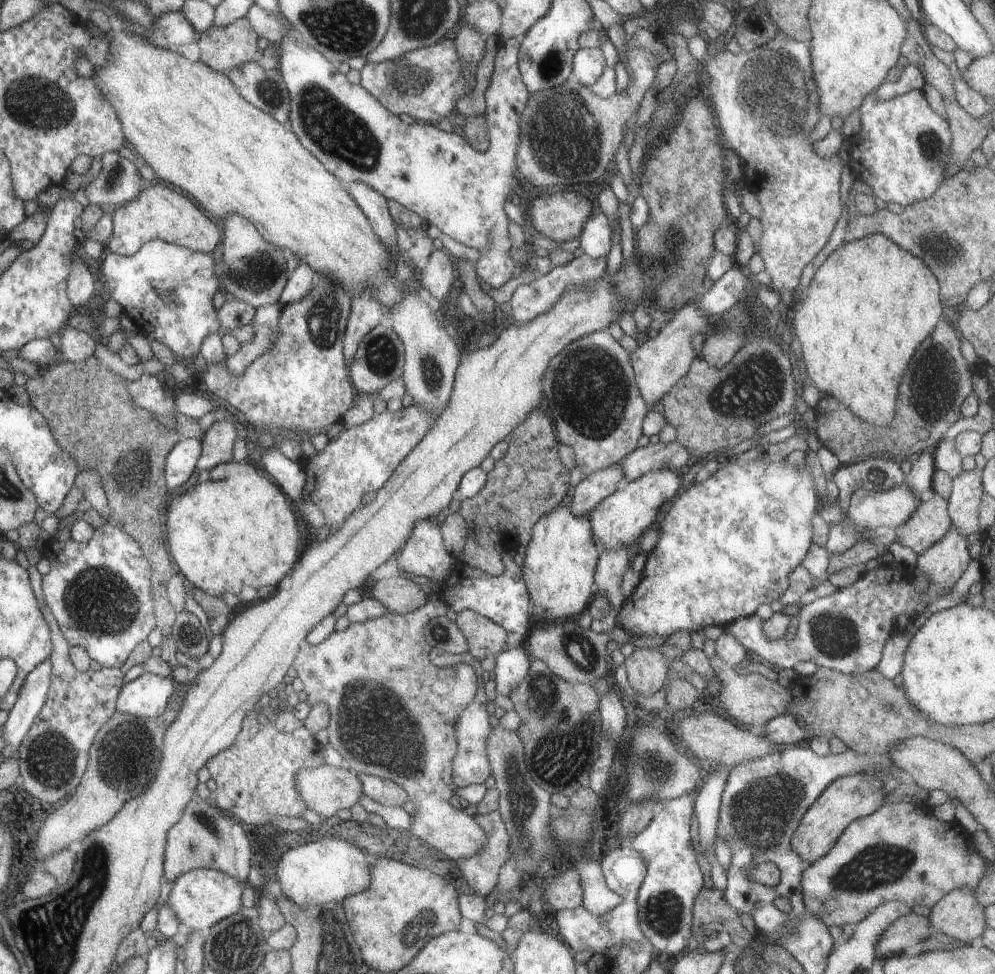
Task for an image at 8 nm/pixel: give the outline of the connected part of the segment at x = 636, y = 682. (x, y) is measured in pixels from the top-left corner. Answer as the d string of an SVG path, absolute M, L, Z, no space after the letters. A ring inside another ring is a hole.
M636 648L634 653L625 658L630 688L641 696L653 696L664 686L671 659L658 649Z

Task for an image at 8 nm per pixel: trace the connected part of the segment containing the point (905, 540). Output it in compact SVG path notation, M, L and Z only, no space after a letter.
M936 494L931 500L922 501L908 522L897 529L895 545L908 547L917 555L923 555L942 540L952 526L948 502Z

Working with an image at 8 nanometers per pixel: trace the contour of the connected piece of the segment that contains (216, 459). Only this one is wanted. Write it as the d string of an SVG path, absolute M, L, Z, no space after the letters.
M234 419L217 420L203 436L202 454L196 462L196 474L210 470L221 462L232 462L232 448L237 439L237 422Z

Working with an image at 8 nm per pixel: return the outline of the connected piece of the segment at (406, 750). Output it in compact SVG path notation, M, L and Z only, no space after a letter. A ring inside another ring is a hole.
M434 592L428 599L427 604L422 605L419 609L414 609L410 613L397 615L394 613L386 613L382 616L370 619L361 623L350 623L350 625L342 631L334 631L327 635L324 642L318 644L305 644L305 649L299 658L296 666L297 674L300 680L305 683L305 691L308 694L307 703L311 706L326 705L330 720L328 724L328 739L329 743L336 749L344 759L344 766L353 774L368 774L369 776L376 776L382 780L390 780L396 782L398 786L402 786L407 796L411 799L412 804L416 806L416 812L411 815L412 824L410 824L410 834L412 838L417 841L424 840L426 844L430 844L435 851L440 851L442 854L448 856L452 862L464 860L482 852L484 844L488 842L484 828L476 822L474 816L468 816L464 810L456 810L450 803L450 799L455 796L454 790L457 786L453 780L452 758L456 756L456 720L462 716L462 712L466 710L469 704L474 700L478 693L478 672L473 666L468 663L460 663L452 665L451 667L437 667L431 661L430 654L433 649L427 642L425 637L425 629L433 618L446 617L448 604Z

